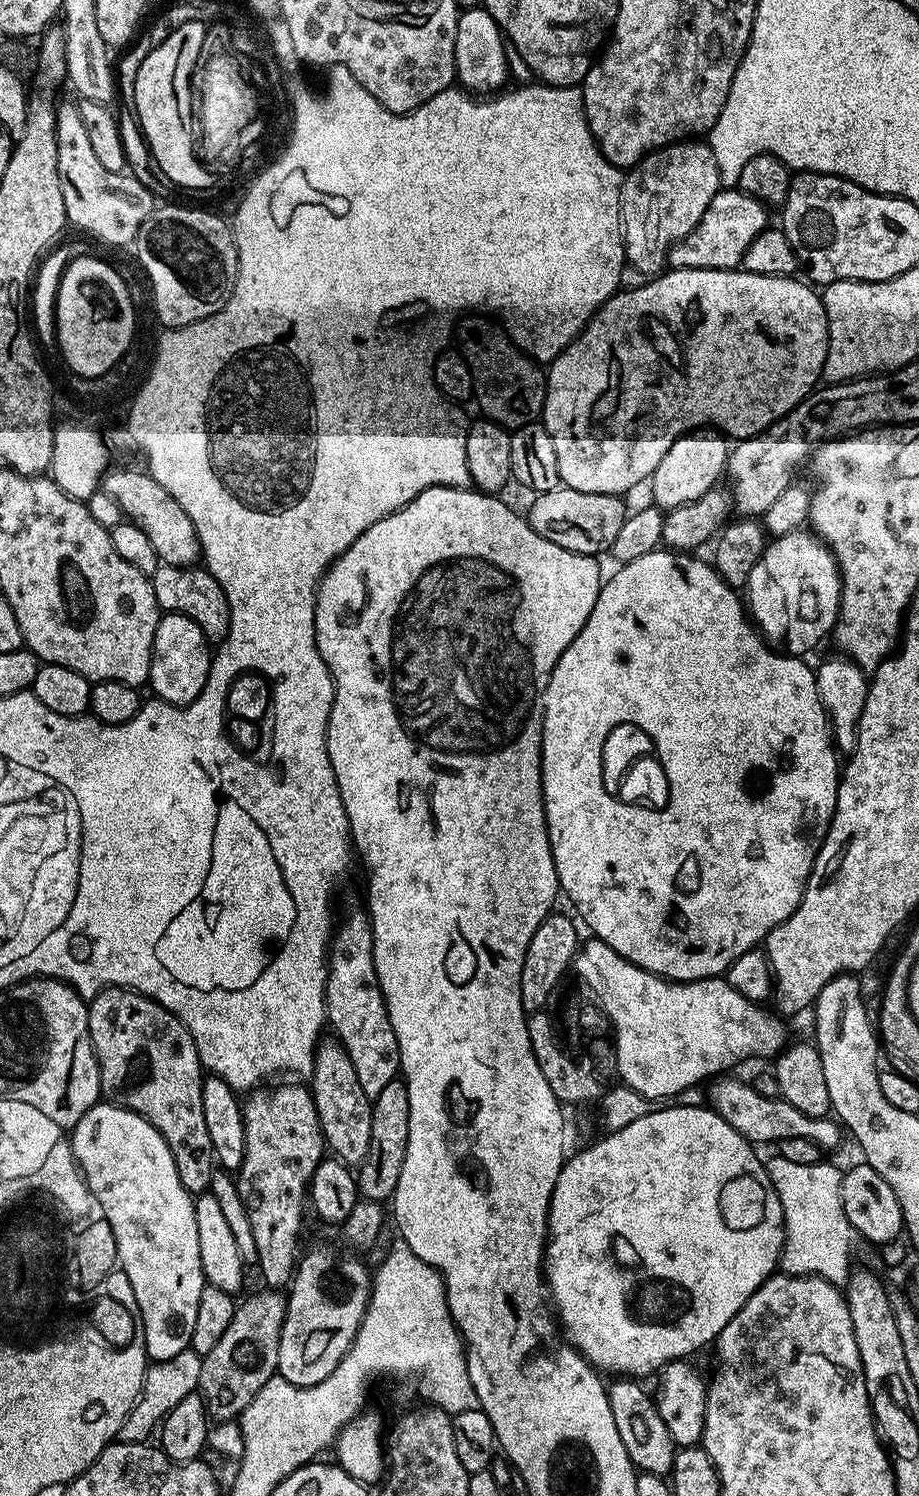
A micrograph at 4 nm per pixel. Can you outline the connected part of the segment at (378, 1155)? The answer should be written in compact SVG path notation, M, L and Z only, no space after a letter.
M397 1078L382 1089L372 1100L370 1122L370 1150L364 1163L358 1168L358 1192L365 1200L391 1201L396 1192L398 1178L402 1174L402 1162L406 1158L406 1146L410 1138L410 1098L408 1085Z

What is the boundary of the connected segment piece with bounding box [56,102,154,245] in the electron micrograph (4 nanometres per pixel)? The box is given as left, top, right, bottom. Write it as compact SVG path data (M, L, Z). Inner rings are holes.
M61 103L56 110L58 138L58 178L62 182L62 202L66 206L69 225L77 224L104 244L128 244L136 239L145 218L154 211L152 192L140 180L124 172L106 170L90 146L86 126L82 122L79 103Z

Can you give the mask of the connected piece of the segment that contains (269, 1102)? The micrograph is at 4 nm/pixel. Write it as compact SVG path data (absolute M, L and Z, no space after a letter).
M288 1084L285 1086L285 1088L272 1088L269 1090L269 1092L260 1092L260 1091L264 1091L264 1090L253 1091L251 1095L247 1097L247 1099L249 1098L249 1100L247 1101L245 1099L242 1104L242 1107L244 1110L244 1125L246 1126L246 1154L244 1155L244 1158L242 1160L242 1166L240 1167L240 1171L235 1173L234 1177L235 1177L238 1194L241 1196L241 1200L245 1204L246 1214L249 1216L249 1224L246 1228L249 1230L249 1232L251 1232L253 1236L254 1246L256 1247L256 1264L258 1265L258 1269L260 1268L260 1276L262 1279L265 1280L266 1283L268 1283L265 1285L267 1285L269 1289L284 1290L284 1289L287 1289L289 1285L291 1285L292 1278L296 1270L296 1265L298 1263L298 1251L296 1252L296 1247L298 1247L300 1244L300 1223L302 1223L304 1220L304 1204L306 1208L306 1201L309 1199L309 1196L310 1196L310 1185L312 1182L312 1175L314 1174L314 1170L318 1167L321 1160L325 1159L326 1145L324 1143L324 1132L323 1130L320 1129L320 1119L318 1118L318 1110L316 1109L316 1103L312 1101L312 1093L311 1091L309 1091L307 1087L299 1088L299 1086L296 1084Z

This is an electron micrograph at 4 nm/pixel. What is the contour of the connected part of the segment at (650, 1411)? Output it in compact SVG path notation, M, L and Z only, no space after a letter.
M616 1378L613 1384L607 1385L610 1398L610 1411L614 1413L614 1422L618 1422L618 1434L622 1438L622 1446L626 1446L626 1454L630 1454L633 1465L641 1473L667 1477L672 1470L678 1446L670 1438L670 1430L666 1430L666 1422L662 1422L662 1414L658 1414L655 1399L643 1388L643 1383L632 1378Z

